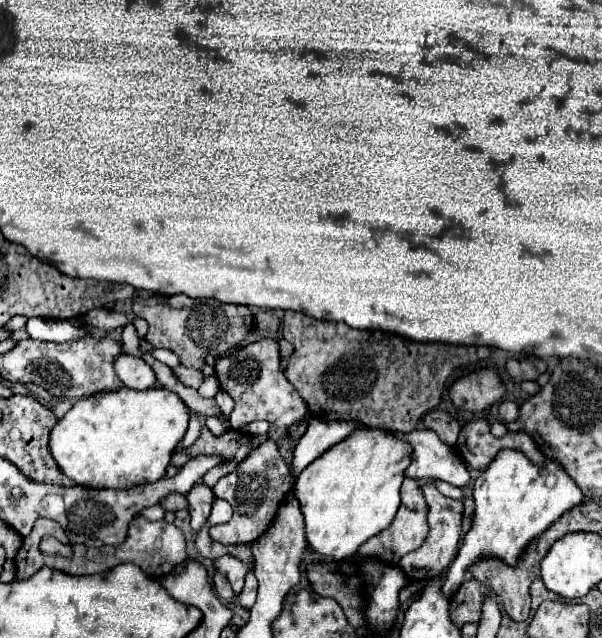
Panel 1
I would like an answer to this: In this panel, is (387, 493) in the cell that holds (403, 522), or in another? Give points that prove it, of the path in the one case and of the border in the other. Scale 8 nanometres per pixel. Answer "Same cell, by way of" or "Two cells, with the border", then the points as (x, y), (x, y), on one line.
Two cells, with the border (358, 552), (365, 542), (368, 542), (372, 537), (377, 536), (379, 532), (386, 530), (391, 525), (401, 503), (400, 489), (406, 477)

